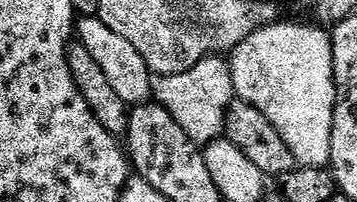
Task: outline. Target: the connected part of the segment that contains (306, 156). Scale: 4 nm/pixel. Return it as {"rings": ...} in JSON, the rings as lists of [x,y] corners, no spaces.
{"rings":[[[277,23],[251,33],[230,54],[232,87],[239,100],[258,107],[278,127],[278,135],[290,147],[297,166],[324,167],[332,159],[330,139],[336,106],[332,39],[323,28],[307,24]]]}

